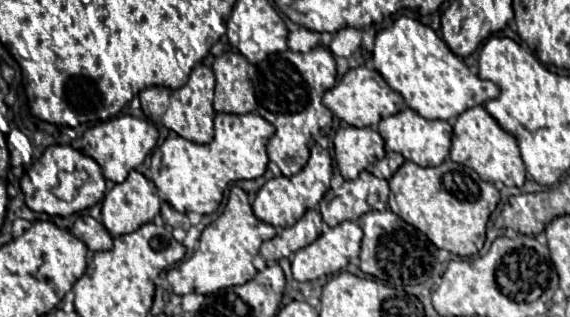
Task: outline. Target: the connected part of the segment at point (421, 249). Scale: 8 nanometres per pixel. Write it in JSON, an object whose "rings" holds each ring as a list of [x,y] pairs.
{"rings":[[[392,210],[368,212],[358,218],[358,226],[364,232],[362,252],[360,252],[360,270],[370,274],[390,286],[418,286],[424,284],[438,264],[438,248],[414,226],[404,222]]]}

